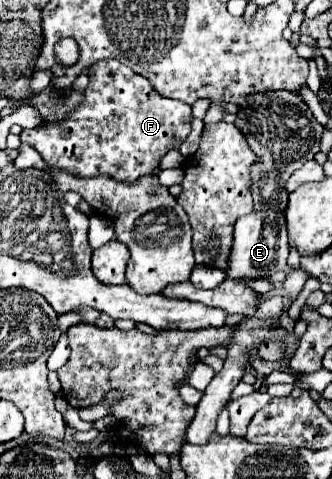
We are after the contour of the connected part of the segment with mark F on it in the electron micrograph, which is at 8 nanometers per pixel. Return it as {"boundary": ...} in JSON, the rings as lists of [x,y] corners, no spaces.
{"boundary":[[[100,60],[90,66],[88,76],[90,84],[84,92],[84,102],[74,112],[70,112],[66,120],[62,120],[60,124],[44,124],[32,130],[22,130],[20,134],[22,144],[38,150],[52,168],[66,170],[68,174],[80,174],[82,178],[108,174],[116,180],[130,182],[138,176],[150,174],[160,164],[162,156],[172,148],[180,148],[180,144],[190,134],[192,108],[180,100],[158,96],[154,88],[150,88],[148,80],[134,74],[126,64],[118,60]]]}

